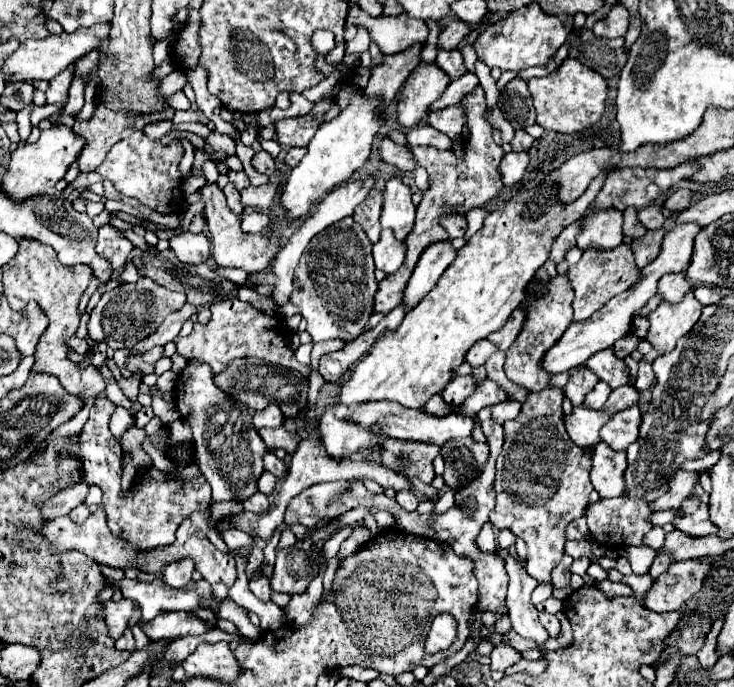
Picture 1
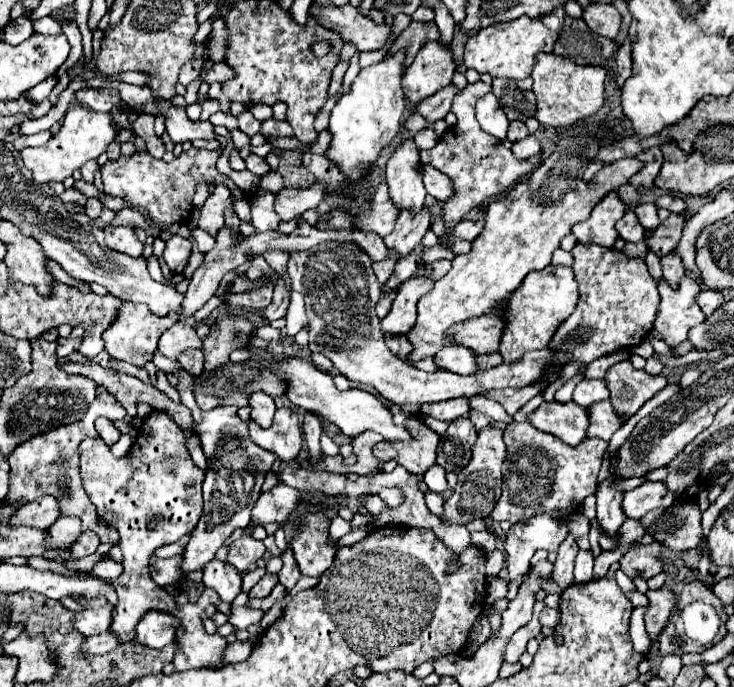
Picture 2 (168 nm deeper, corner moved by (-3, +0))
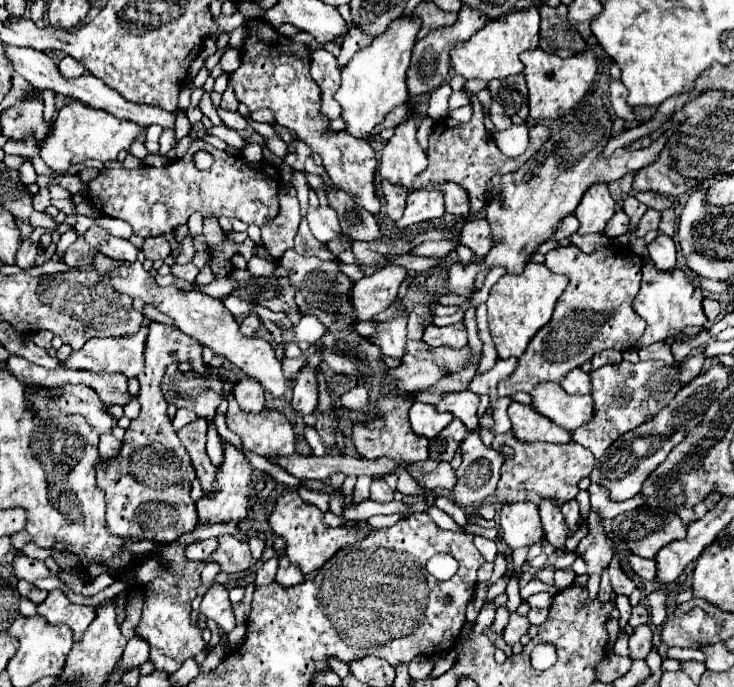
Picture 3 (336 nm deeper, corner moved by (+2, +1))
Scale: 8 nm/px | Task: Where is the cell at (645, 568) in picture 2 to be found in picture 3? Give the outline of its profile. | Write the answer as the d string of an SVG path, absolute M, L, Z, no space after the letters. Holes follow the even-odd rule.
M615 556L611 562L609 562L609 580L611 580L611 588L613 588L613 594L615 596L629 596L633 590L635 590L635 584L627 578L627 574L621 570L621 564L619 564L619 556Z

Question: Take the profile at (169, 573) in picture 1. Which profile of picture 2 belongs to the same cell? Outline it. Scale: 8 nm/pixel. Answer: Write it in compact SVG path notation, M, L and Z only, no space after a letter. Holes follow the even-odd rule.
M214 407L210 411L202 411L202 421L194 425L196 433L200 435L208 471L204 479L204 513L192 533L186 551L182 555L180 573L188 575L208 561L214 559L214 553L224 545L224 541L232 535L236 527L248 527L254 503L260 497L260 487L264 483L266 473L272 469L276 455L258 447L248 435L248 423L238 417L238 407Z

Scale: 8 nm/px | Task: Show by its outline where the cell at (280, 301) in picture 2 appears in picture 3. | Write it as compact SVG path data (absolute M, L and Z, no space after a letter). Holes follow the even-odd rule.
M247 316L247 318L243 318L243 322L241 322L239 328L241 328L243 336L253 336L259 326L261 326L261 320L257 316Z

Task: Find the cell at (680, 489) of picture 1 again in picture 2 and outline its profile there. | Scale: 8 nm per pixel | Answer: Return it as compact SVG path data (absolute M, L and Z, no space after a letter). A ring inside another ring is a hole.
M644 481L634 491L626 491L624 511L632 519L642 519L652 509L668 509L674 501L676 493L672 493L662 481Z

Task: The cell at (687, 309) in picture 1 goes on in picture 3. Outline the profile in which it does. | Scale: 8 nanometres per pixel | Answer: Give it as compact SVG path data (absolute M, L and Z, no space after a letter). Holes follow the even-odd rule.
M645 258L643 280L641 280L639 294L633 300L633 310L637 312L637 316L641 316L647 322L647 328L645 328L643 336L639 338L637 346L643 348L643 346L649 346L657 340L665 340L669 336L675 336L685 326L705 326L707 316L703 312L701 302L703 302L701 288L697 288L681 268L675 268L669 272L655 270L651 258Z

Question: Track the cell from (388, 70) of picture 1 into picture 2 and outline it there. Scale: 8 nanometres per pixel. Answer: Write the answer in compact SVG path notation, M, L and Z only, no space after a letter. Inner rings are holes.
M412 21L408 25L408 29L404 29L398 39L390 45L388 49L388 55L392 57L394 53L398 51L404 51L406 57L404 57L404 67L410 67L412 65L412 59L416 57L416 51L422 49L428 41L436 41L438 39L438 27L434 21L430 23L418 23L418 21Z

